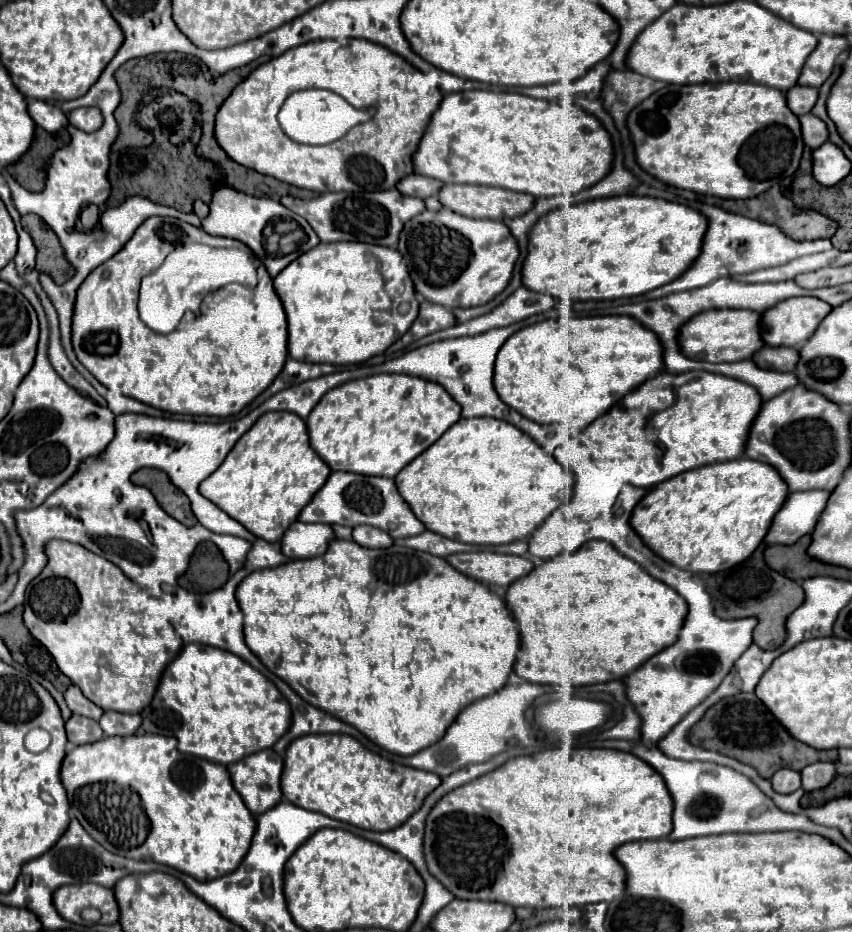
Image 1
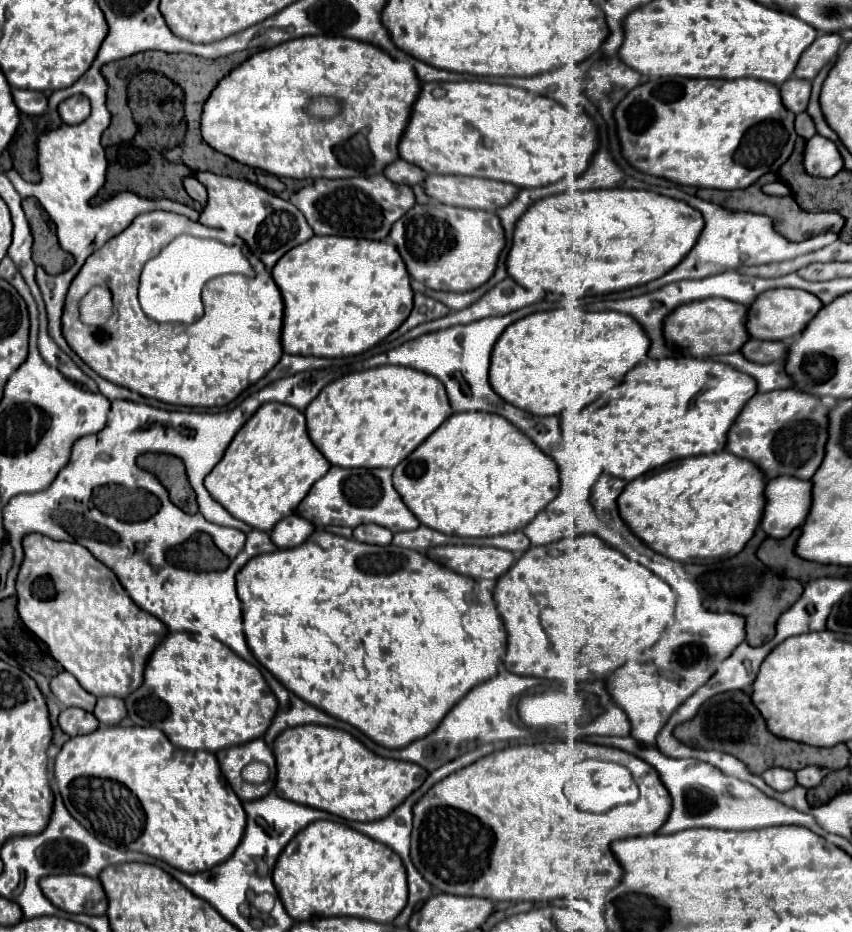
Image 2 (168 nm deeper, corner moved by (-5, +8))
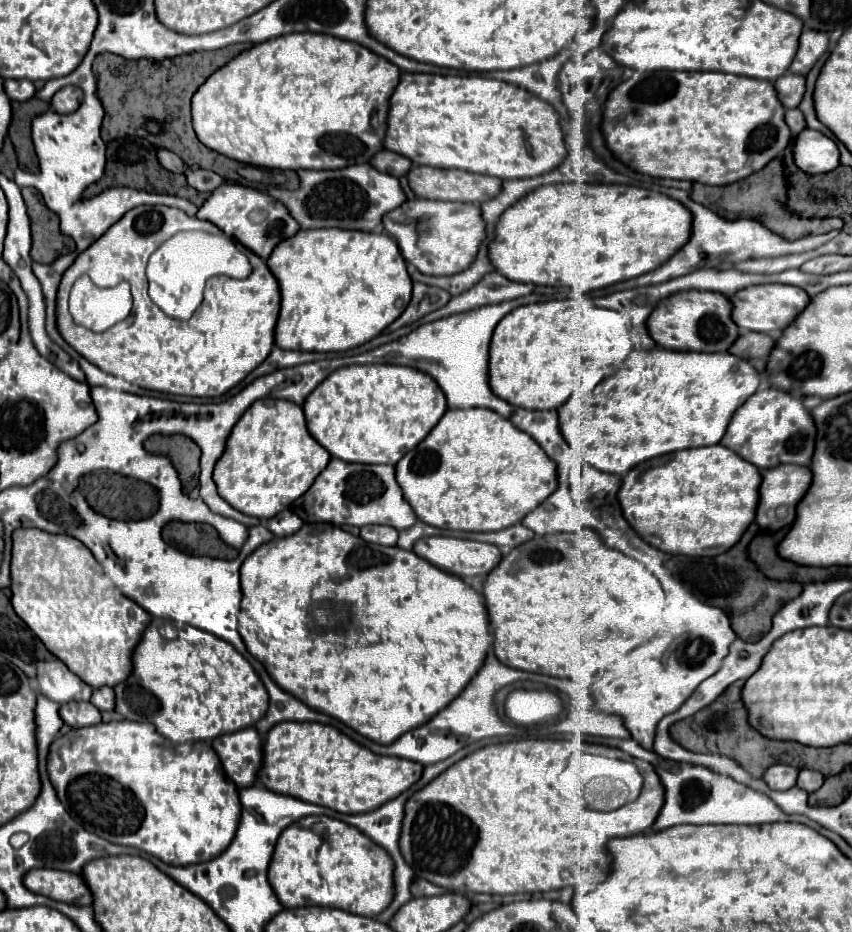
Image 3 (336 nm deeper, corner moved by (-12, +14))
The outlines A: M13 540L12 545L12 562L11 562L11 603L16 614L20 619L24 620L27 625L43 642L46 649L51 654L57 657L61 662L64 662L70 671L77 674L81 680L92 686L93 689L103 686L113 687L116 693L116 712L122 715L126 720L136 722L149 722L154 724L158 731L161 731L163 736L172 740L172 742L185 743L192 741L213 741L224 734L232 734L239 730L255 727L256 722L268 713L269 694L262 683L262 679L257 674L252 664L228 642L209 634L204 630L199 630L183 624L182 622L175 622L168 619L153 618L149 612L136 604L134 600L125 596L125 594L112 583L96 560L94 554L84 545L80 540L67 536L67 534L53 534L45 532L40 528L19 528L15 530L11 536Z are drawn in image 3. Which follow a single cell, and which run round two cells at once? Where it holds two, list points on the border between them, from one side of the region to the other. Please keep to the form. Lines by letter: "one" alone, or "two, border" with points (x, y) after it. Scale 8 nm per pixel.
A: two, border (153, 618), (133, 649), (131, 673), (126, 679), (113, 687)

